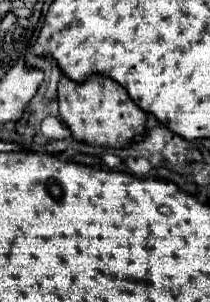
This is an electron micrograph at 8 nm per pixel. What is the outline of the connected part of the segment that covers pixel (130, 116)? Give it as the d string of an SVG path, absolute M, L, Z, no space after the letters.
M60 74L58 102L60 118L70 128L72 136L94 146L122 148L128 146L136 134L144 134L146 130L146 112L128 98L128 92L116 84L116 80L110 80L104 74L88 76L84 82L72 82L72 78Z

